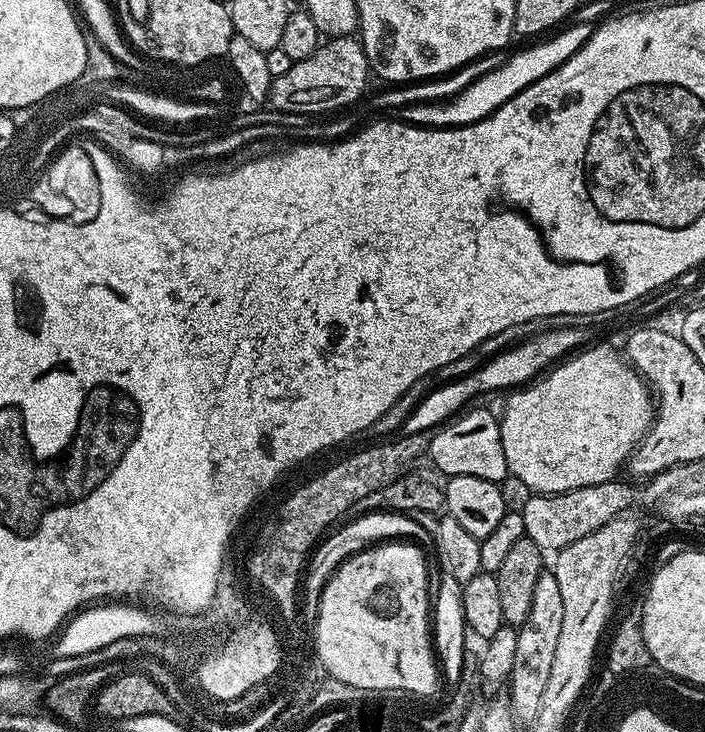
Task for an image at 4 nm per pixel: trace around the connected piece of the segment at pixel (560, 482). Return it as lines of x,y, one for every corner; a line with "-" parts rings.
604,344
592,347
569,355
543,378
517,387
504,404
504,416
502,412
499,417
502,454
506,454
509,473
520,478
532,494
553,496
555,492
569,492
617,479
616,471
627,465
632,451
652,429
654,396
644,377
621,353
619,356

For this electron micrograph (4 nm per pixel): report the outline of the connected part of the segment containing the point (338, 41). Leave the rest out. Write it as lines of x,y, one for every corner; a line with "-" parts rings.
355,35
325,39
310,58
297,60
286,74
273,76
268,100
278,111
293,112
316,118
319,112
336,114
339,108
356,101
364,92
370,77
368,59

